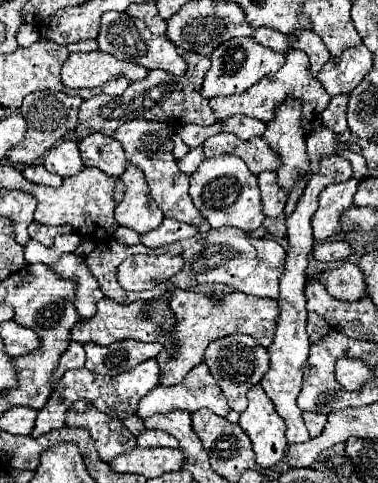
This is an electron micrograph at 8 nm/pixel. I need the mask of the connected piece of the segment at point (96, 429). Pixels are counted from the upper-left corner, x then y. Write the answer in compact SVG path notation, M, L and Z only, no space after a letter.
M78 400L66 412L66 426L82 426L90 430L94 438L94 446L102 458L102 462L112 462L114 458L136 448L136 436L108 414L96 410L92 404Z

